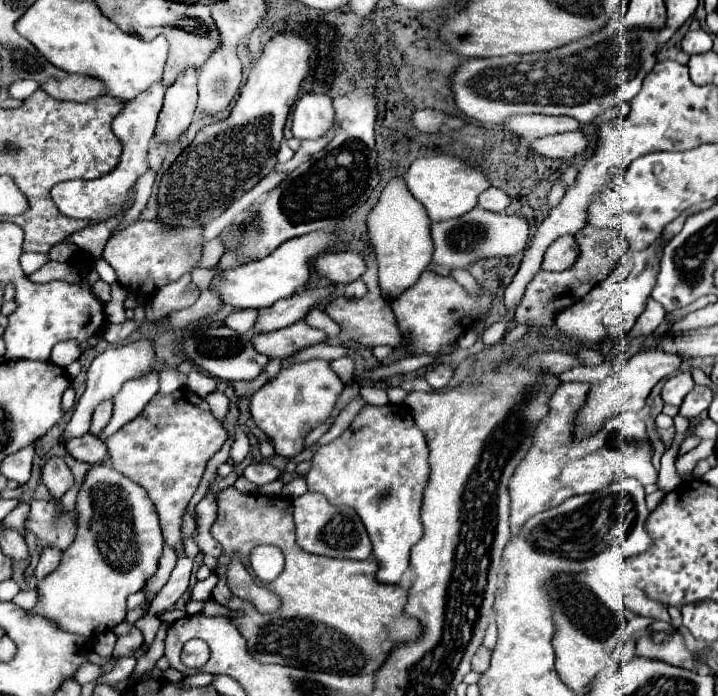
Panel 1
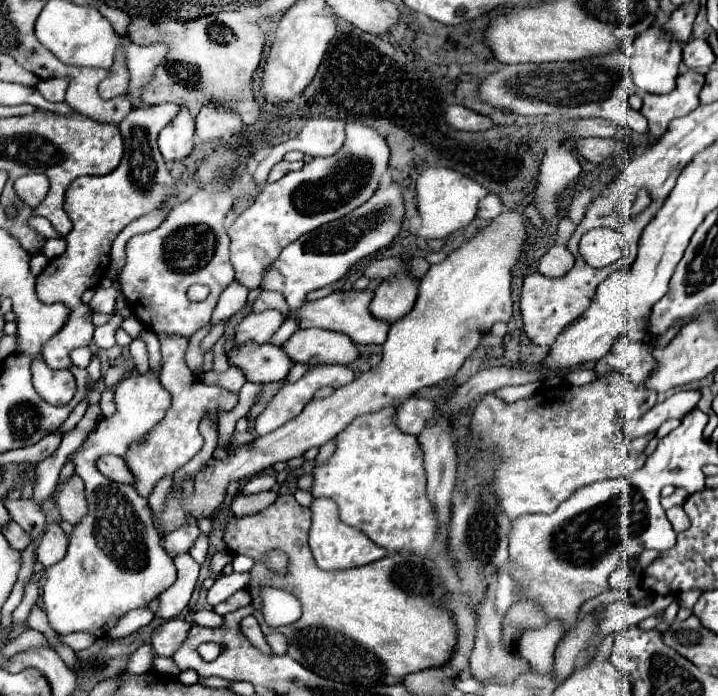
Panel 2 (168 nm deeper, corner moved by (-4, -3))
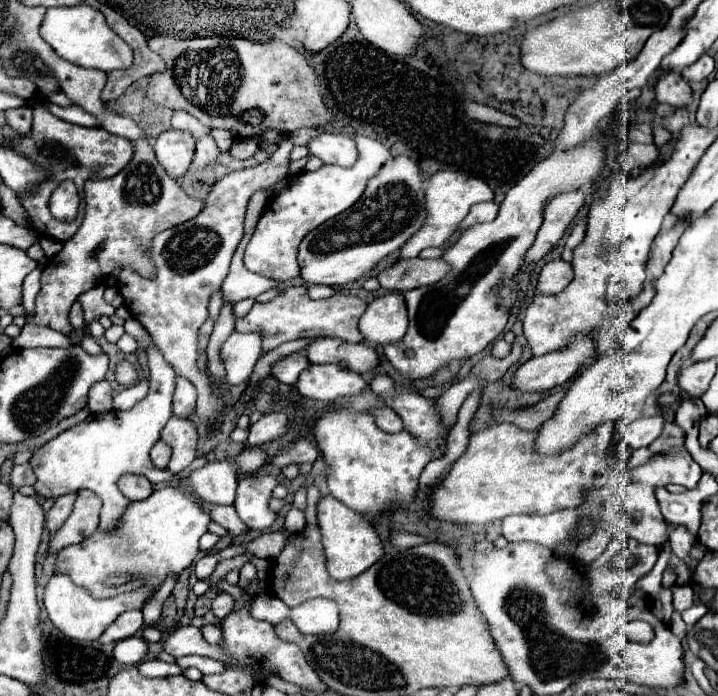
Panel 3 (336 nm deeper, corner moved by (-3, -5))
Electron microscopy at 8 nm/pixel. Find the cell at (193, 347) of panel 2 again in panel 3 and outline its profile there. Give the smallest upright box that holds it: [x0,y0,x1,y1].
[209,290,223,320]

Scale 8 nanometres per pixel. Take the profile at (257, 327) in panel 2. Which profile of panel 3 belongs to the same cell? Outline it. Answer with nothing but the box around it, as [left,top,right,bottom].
[221,332,261,384]

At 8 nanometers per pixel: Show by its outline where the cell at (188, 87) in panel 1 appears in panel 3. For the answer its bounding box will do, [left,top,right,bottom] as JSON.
[153,130,195,180]

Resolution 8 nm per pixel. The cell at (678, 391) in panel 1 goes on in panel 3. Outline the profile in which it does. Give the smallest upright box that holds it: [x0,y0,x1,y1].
[621,416,663,448]

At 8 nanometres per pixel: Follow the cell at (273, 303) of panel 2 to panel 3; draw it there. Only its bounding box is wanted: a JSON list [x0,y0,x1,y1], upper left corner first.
[235,286,367,352]

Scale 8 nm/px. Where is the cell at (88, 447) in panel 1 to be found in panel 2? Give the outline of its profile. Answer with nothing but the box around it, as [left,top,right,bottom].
[96,456,132,484]

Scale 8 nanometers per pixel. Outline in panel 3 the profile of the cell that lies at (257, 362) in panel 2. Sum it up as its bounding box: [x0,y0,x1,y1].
[273,354,311,384]

